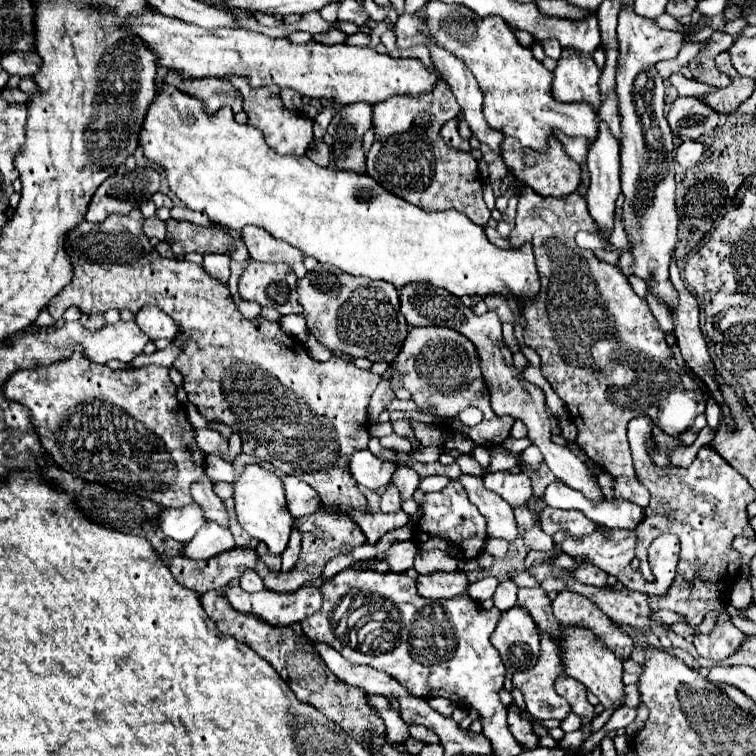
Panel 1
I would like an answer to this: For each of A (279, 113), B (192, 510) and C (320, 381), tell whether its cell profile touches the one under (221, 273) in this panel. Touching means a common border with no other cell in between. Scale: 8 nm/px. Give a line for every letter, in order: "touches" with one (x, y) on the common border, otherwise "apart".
A: apart
B: apart
C: touches (212, 277)

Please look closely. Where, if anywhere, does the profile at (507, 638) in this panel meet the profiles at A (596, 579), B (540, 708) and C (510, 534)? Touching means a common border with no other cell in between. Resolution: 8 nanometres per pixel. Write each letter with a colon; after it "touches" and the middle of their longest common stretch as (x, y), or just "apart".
A: apart
B: touches (536, 660)
C: apart

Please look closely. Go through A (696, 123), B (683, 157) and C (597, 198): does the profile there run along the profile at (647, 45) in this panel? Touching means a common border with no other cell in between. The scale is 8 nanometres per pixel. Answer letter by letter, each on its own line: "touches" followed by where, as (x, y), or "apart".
A: touches (669, 127)
B: touches (673, 155)
C: touches (619, 167)

